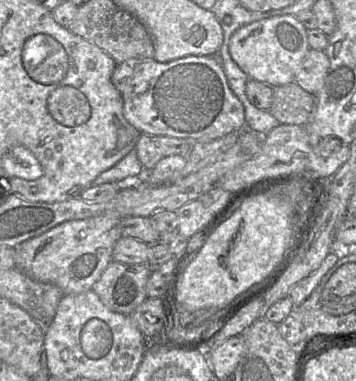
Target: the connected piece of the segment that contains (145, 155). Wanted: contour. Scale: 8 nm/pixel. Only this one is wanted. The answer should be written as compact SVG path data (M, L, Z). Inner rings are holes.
M140 134L134 149L144 171L150 171L166 156L187 156L191 146L185 138Z

